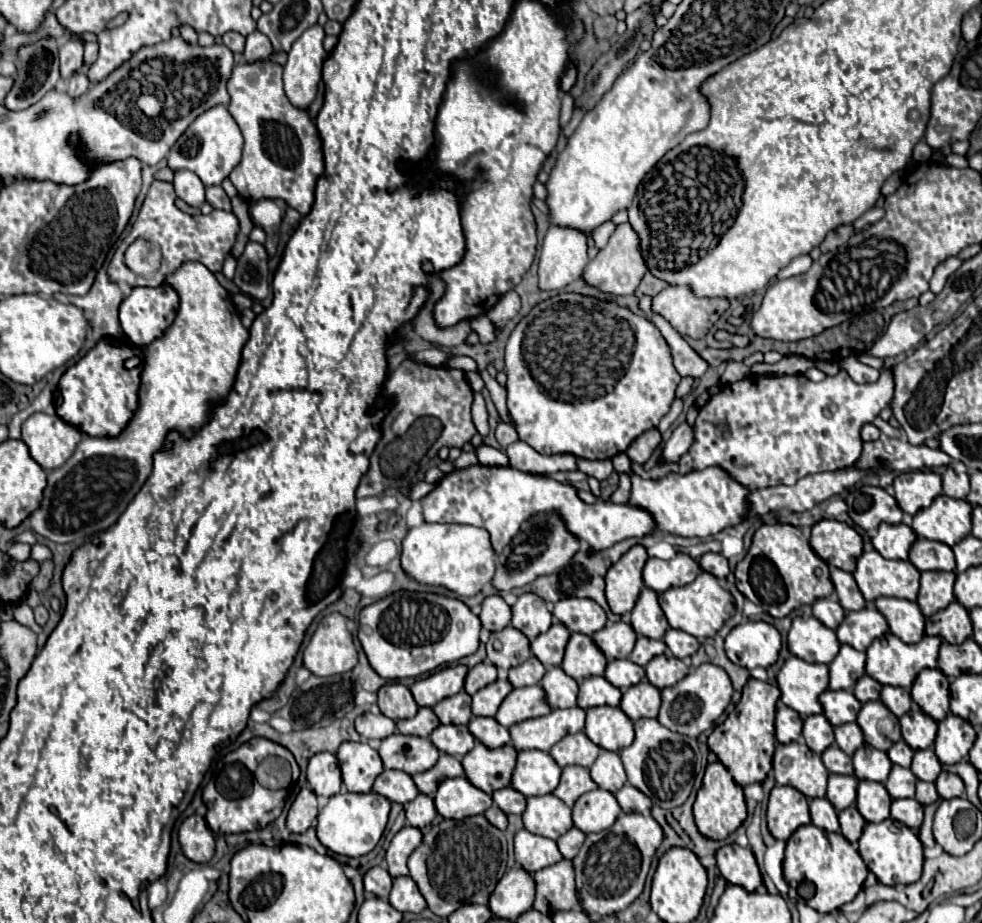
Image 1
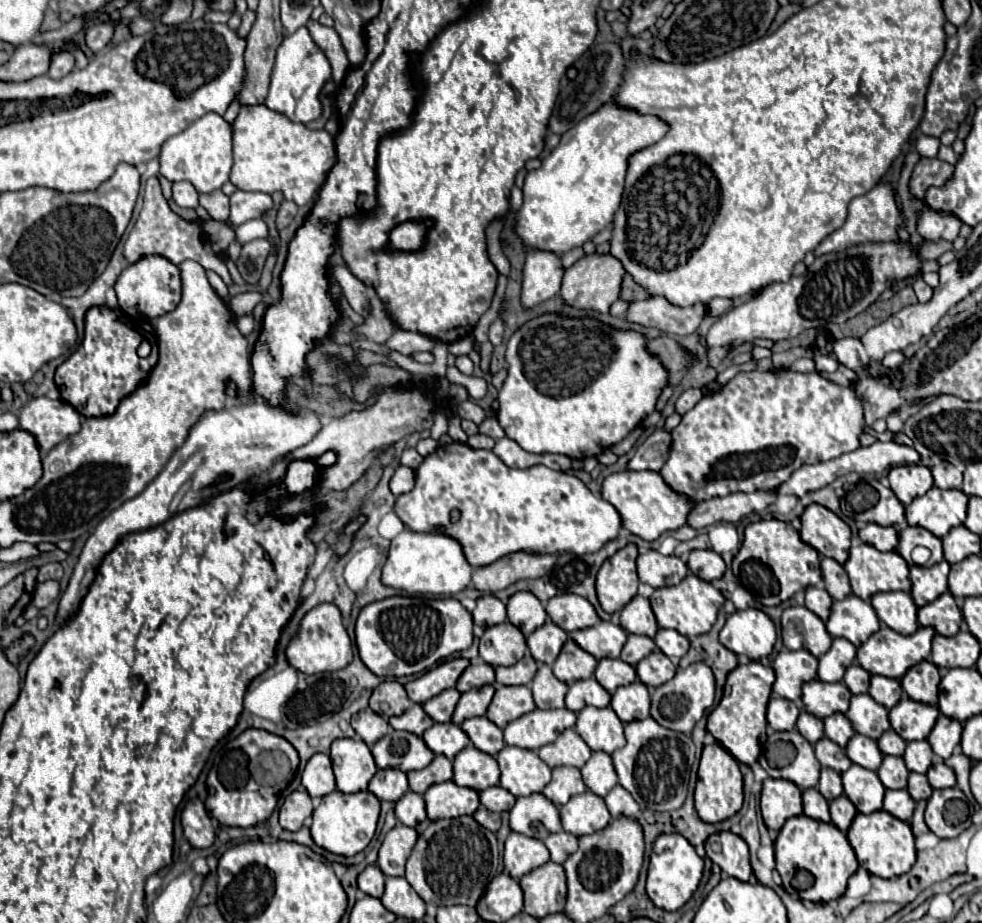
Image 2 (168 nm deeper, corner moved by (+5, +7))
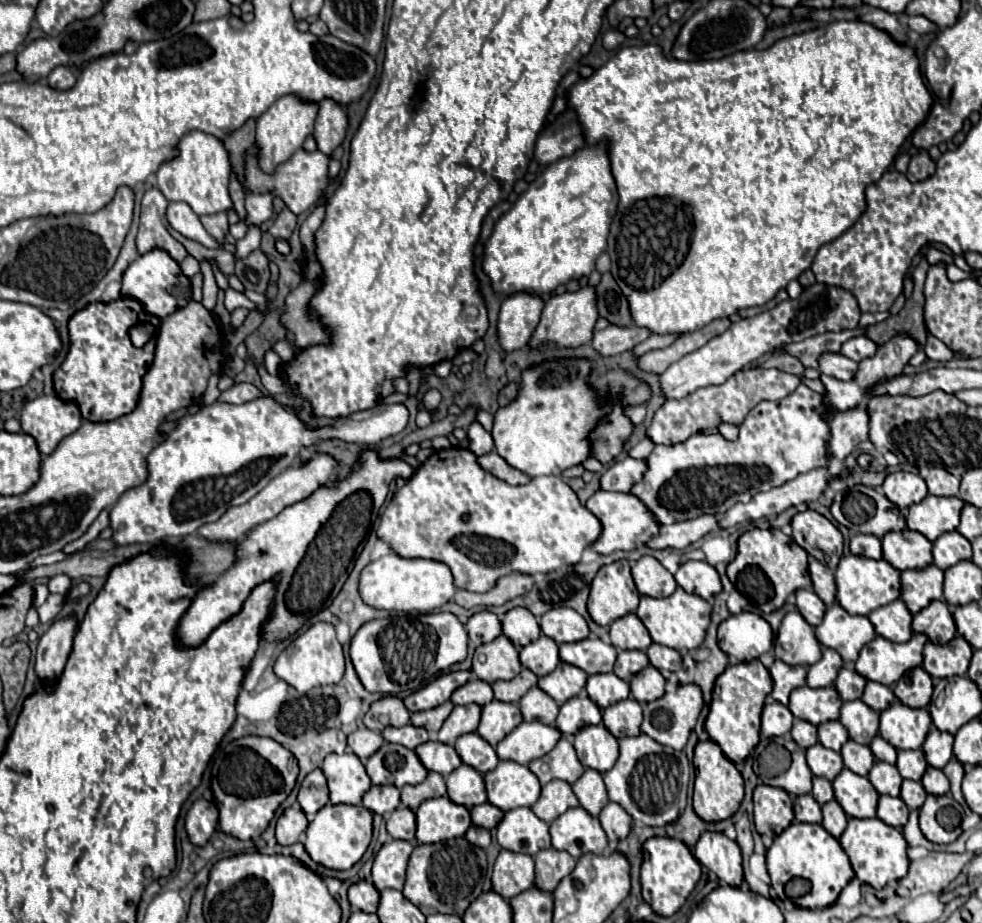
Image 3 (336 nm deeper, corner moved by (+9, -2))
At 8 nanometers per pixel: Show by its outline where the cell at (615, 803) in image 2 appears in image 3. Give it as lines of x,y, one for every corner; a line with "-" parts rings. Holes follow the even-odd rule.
609,802
599,814
599,822
601,822
609,840
621,840
629,834
633,818
619,804

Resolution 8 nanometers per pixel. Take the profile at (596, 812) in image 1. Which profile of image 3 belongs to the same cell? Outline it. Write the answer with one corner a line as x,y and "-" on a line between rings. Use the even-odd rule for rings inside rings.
569,808
565,814
549,824
551,844
557,850
567,850
571,856
579,858
585,852
605,854
607,836
601,828
597,816
589,816
585,808

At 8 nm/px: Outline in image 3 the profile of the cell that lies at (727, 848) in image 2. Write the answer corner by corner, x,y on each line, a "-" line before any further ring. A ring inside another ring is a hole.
703,832
699,842
695,844
695,858
705,868
715,872
719,880
727,882
729,886
741,886
741,850
737,848
737,842
729,840
725,834

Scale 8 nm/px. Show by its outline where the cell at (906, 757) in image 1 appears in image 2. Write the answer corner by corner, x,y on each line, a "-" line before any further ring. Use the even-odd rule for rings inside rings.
893,729
885,731
885,733
877,739
877,743
879,743
879,749
881,749
885,755
897,755
897,757
903,755
905,745
907,745

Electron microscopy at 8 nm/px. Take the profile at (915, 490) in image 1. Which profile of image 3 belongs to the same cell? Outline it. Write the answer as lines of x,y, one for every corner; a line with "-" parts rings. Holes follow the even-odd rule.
911,472
887,474
883,482
883,490
885,490
885,496
893,504
897,504
899,510
907,510
911,504
917,504
927,496
925,480

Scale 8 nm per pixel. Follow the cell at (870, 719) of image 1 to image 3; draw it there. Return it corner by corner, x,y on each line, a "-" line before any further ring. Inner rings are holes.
863,700
843,702
839,722
847,728
849,738
857,744
871,744
871,740
879,734
879,714
869,708

